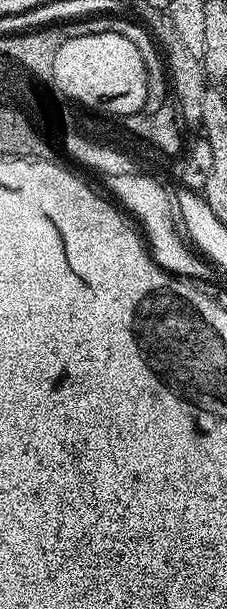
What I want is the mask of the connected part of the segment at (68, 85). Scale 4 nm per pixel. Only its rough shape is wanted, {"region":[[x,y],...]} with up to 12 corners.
{"region":[[119,34],[56,55],[58,87],[109,117],[141,111],[146,65]]}

